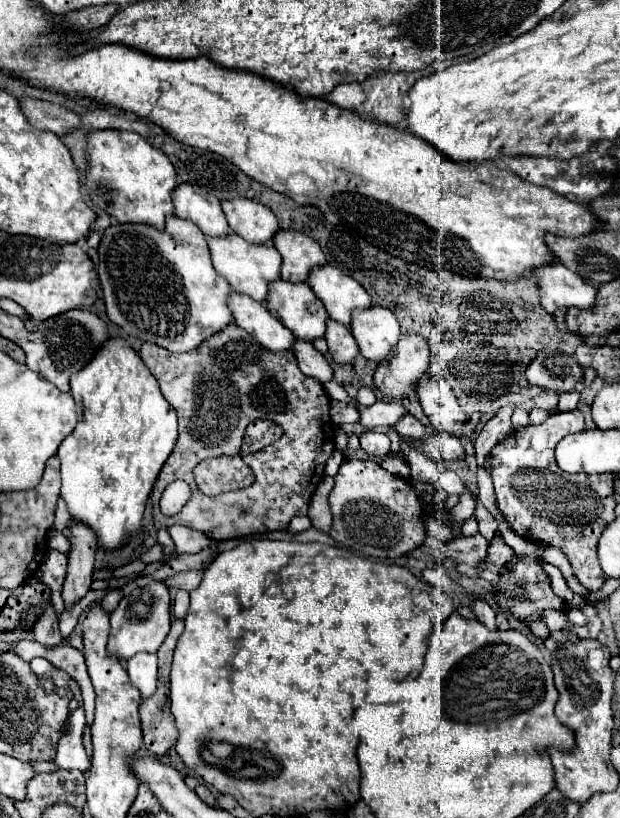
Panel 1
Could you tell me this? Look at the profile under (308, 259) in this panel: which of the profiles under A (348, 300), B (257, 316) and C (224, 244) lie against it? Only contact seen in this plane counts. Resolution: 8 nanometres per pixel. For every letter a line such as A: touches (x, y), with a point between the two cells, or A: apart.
A: touches (315, 268)
B: apart
C: touches (280, 256)

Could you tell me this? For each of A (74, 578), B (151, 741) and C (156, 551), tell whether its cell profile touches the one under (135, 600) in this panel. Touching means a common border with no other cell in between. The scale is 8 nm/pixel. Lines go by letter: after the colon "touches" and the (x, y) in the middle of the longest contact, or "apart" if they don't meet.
A: apart
B: touches (166, 635)
C: apart

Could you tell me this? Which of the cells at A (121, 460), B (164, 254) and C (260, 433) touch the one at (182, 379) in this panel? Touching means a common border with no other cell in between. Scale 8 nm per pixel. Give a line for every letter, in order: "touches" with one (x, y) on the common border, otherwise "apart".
A: touches (172, 408)
B: touches (187, 350)
C: touches (265, 446)

